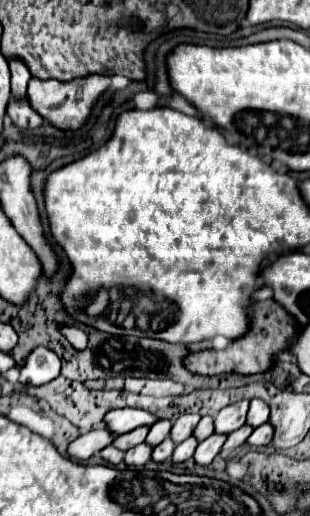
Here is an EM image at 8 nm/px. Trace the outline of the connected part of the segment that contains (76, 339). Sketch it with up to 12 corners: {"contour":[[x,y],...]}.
{"contour":[[58,324],[72,348],[86,350],[88,334],[76,326]]}

